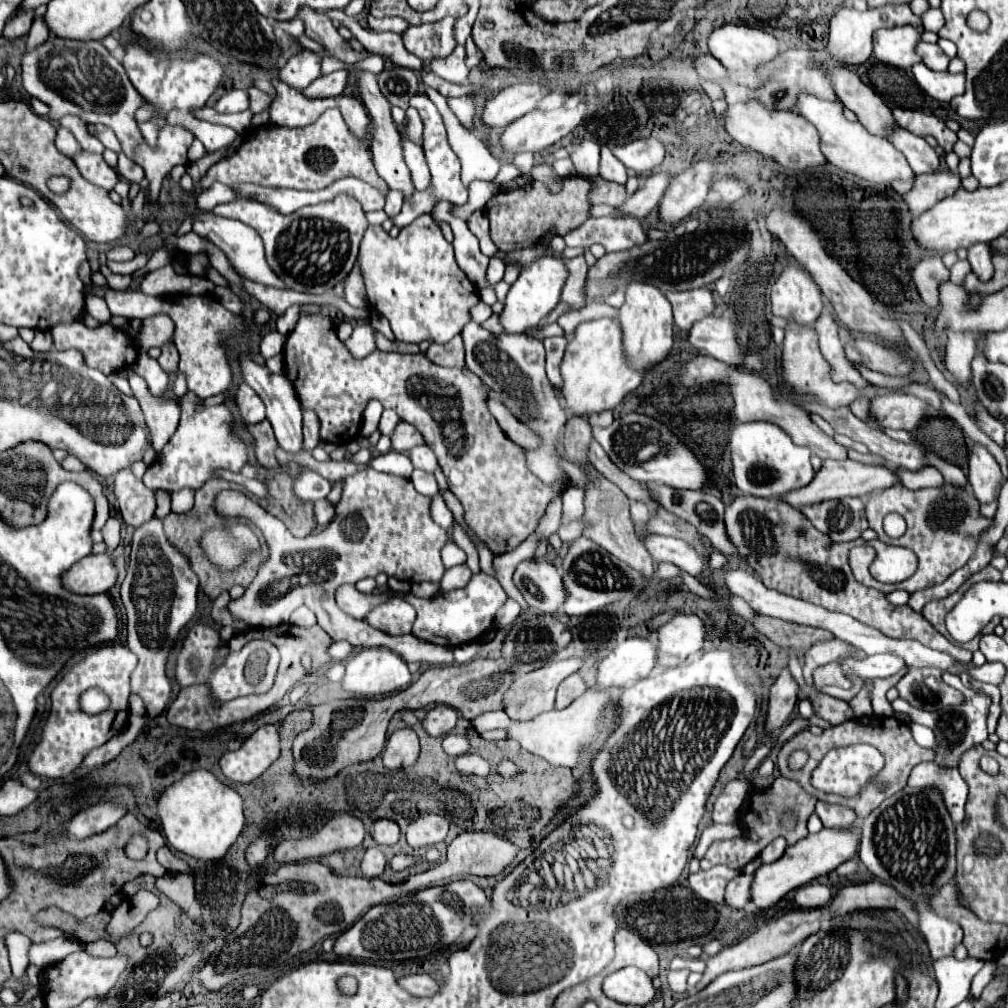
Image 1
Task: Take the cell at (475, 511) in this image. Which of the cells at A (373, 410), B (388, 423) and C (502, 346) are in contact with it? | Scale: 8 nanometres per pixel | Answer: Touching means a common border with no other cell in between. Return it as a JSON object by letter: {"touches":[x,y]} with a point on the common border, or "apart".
{"A":{"touches":[365,410]},"B":{"touches":[395,412]},"C":{"touches":[536,475]}}

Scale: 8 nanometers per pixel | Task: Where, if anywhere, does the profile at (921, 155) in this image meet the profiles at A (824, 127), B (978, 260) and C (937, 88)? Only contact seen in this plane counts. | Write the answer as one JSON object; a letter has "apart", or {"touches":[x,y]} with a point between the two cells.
{"A":{"touches":[901,153]},"B":"apart","C":"apart"}

